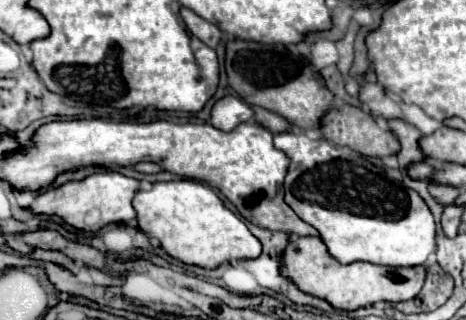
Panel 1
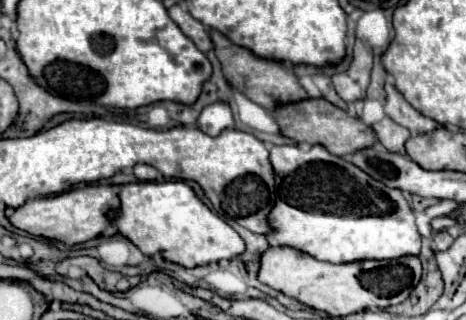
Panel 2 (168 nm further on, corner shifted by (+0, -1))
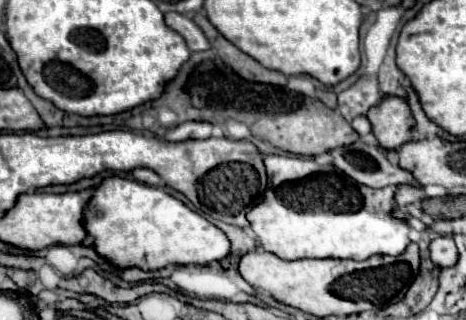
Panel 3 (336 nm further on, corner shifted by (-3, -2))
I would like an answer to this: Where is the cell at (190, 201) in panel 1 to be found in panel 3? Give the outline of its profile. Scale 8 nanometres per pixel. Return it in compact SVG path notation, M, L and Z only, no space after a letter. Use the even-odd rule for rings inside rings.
M116 175L105 178L97 188L95 194L89 198L85 210L83 210L83 226L89 236L95 238L95 252L109 260L117 268L141 268L145 272L149 270L161 270L169 264L209 264L215 260L221 260L229 252L229 240L219 232L217 226L207 222L197 212L189 210L181 200L169 196L161 188L141 184L137 180L127 180Z

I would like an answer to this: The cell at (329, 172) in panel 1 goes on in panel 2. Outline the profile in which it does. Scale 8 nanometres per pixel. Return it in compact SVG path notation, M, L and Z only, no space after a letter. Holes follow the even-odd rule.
M272 145L270 147L270 163L276 171L276 203L272 209L272 227L276 227L276 231L270 235L274 245L288 245L294 247L298 251L304 251L320 261L328 261L328 263L352 263L352 261L364 261L364 259L400 259L406 255L418 255L420 253L420 233L416 227L416 217L414 211L410 207L410 203L402 197L400 189L390 189L390 187L382 187L382 183L378 183L376 179L372 179L370 175L366 175L362 169L358 169L354 163L336 163L336 161L346 161L338 155L328 153L322 145L312 145L308 149L302 149L298 145Z

